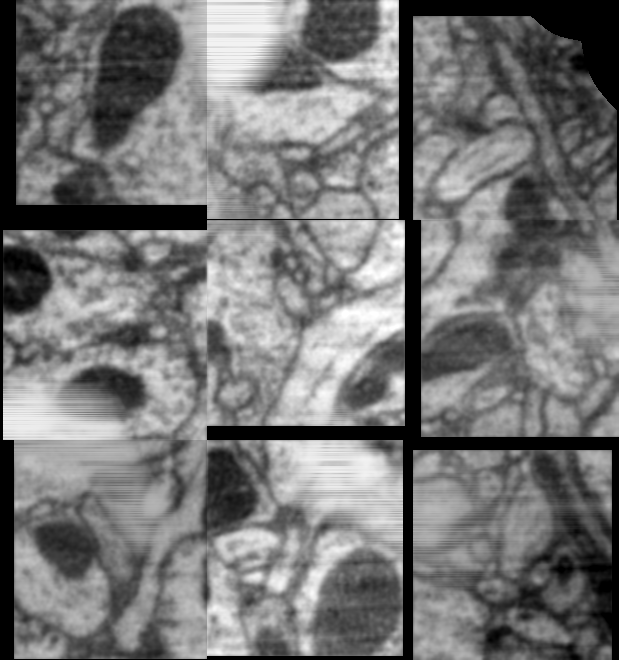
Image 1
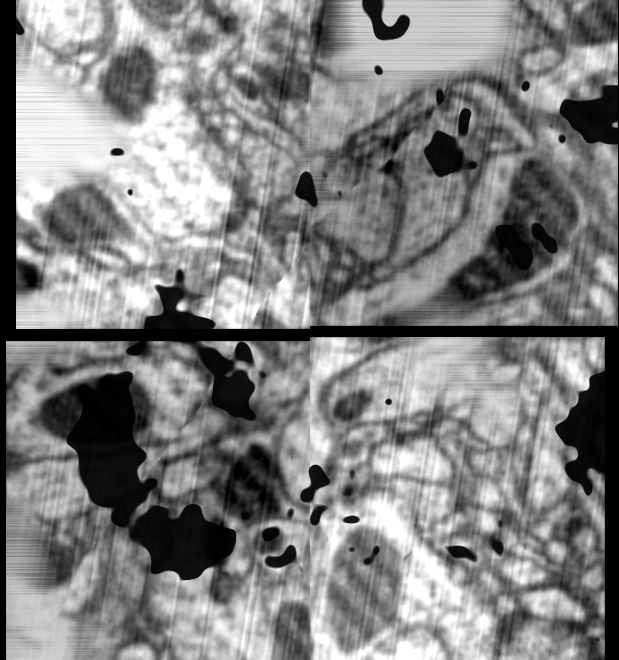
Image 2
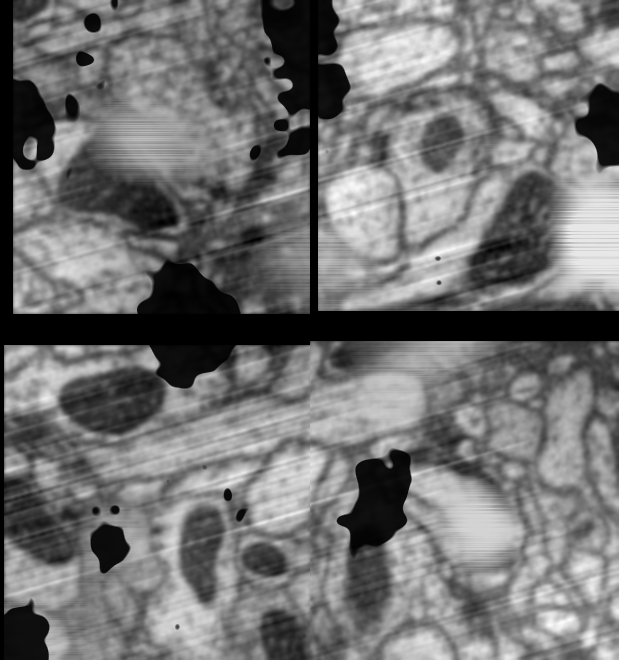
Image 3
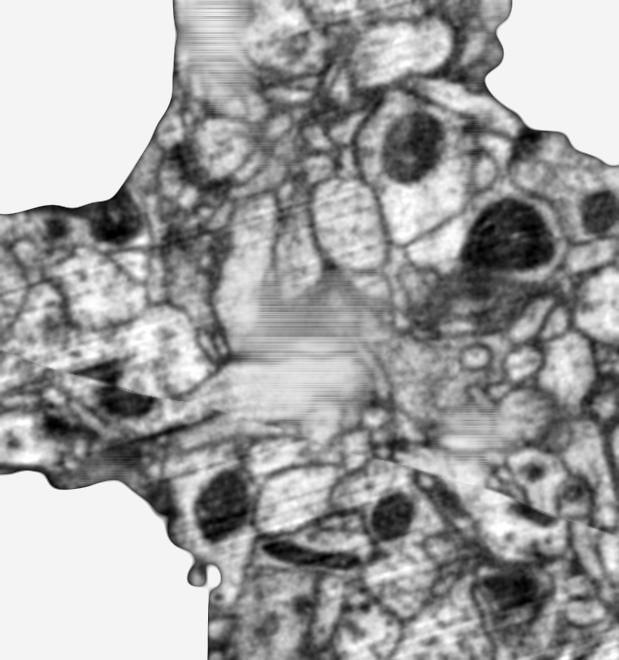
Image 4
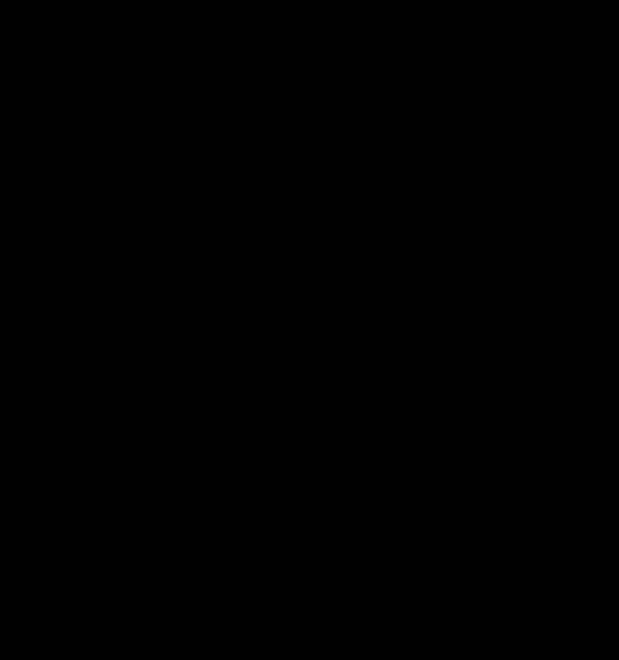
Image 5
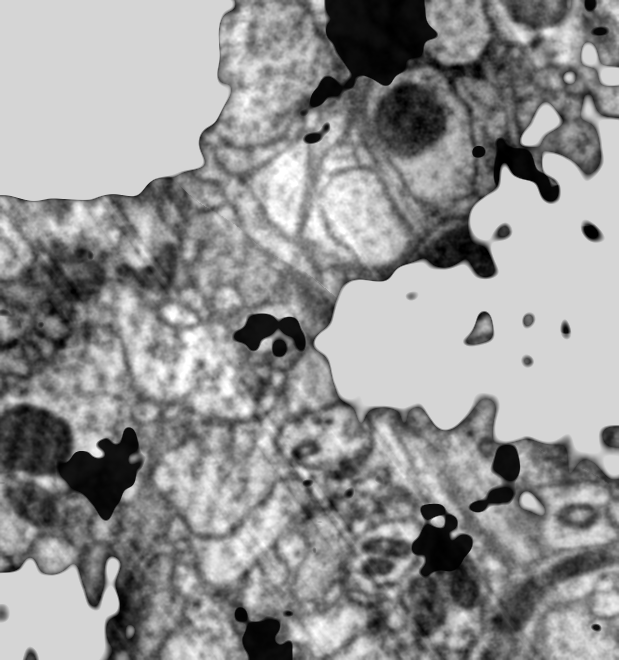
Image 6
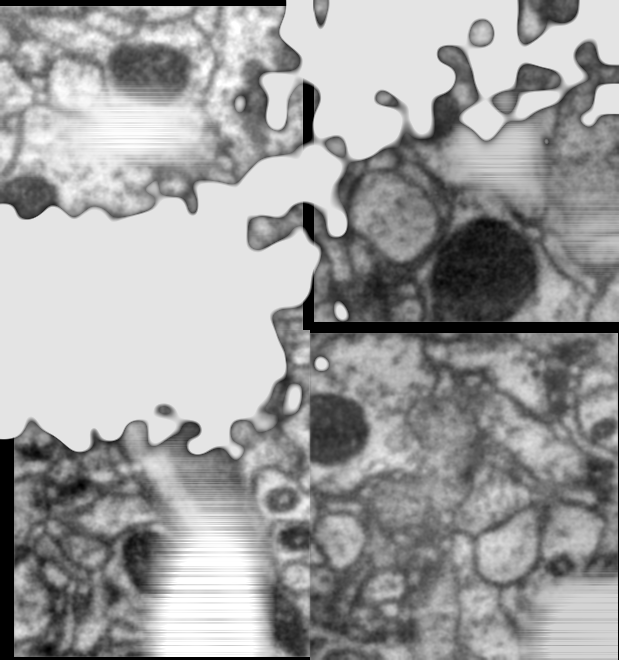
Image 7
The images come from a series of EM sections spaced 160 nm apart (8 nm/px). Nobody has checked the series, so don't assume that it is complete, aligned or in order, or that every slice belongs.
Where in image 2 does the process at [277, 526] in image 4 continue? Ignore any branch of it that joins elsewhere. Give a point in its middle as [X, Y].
[522, 227]

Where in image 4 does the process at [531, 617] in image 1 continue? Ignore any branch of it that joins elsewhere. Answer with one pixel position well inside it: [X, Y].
[588, 612]

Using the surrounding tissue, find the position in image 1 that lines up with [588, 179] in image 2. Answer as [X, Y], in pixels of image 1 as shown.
[575, 215]

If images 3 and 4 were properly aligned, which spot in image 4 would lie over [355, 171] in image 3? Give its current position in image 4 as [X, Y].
[326, 184]

